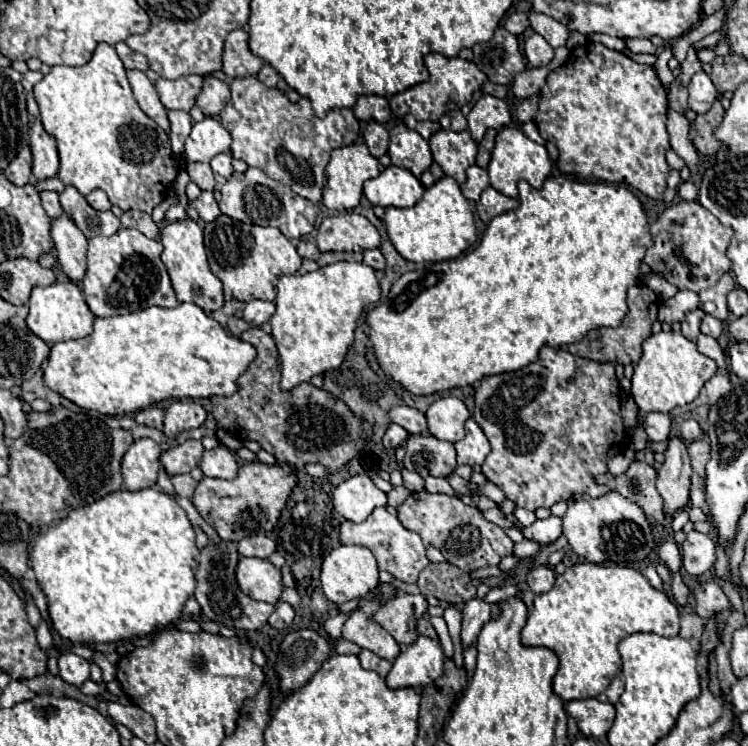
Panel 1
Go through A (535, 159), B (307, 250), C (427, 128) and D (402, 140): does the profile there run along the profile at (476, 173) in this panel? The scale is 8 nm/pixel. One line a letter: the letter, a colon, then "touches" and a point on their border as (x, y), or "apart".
A: touches (488, 176)
B: apart
C: apart
D: apart

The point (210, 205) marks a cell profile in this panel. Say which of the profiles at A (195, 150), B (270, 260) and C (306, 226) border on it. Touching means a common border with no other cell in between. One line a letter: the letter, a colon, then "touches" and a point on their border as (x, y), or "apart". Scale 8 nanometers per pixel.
A: apart
B: touches (213, 220)
C: touches (218, 204)

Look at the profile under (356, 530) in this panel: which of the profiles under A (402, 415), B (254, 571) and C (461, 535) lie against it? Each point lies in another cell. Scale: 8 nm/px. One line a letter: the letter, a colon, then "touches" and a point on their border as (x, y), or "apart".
A: apart
B: apart
C: touches (411, 530)

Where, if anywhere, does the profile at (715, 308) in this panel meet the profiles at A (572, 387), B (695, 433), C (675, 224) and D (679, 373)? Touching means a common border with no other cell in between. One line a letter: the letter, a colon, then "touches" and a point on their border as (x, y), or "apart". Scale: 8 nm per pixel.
A: apart
B: apart
C: touches (716, 283)
D: apart

